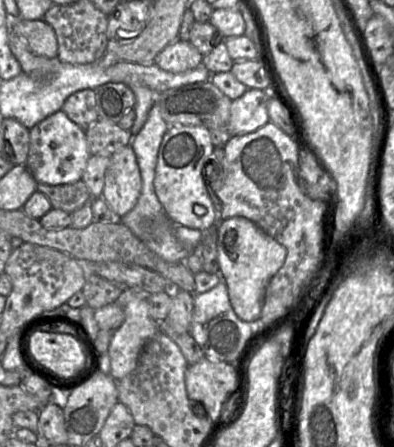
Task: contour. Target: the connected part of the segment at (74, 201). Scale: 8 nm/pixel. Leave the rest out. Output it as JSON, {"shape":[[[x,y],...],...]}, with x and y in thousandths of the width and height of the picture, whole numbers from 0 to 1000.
{"shape":[[[208,400],[160,414],[96,409],[94,425],[122,441],[132,465],[155,468],[180,479],[236,445]]]}

